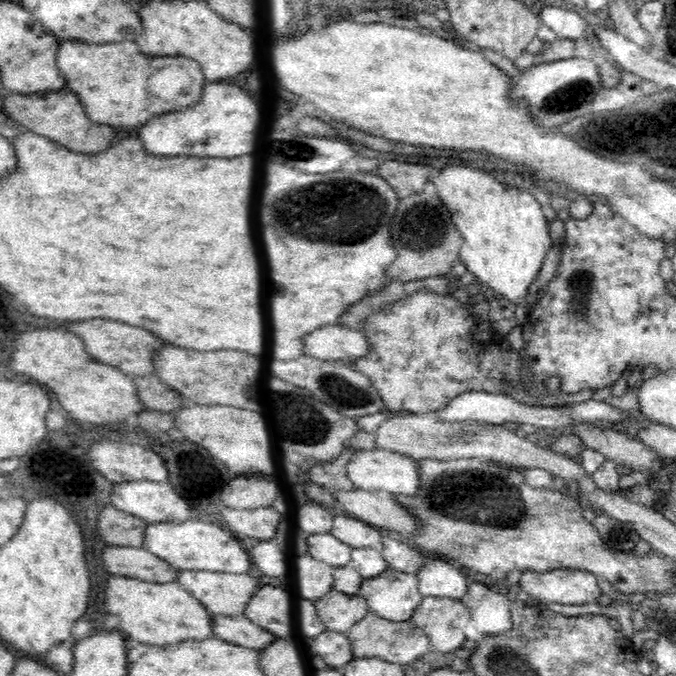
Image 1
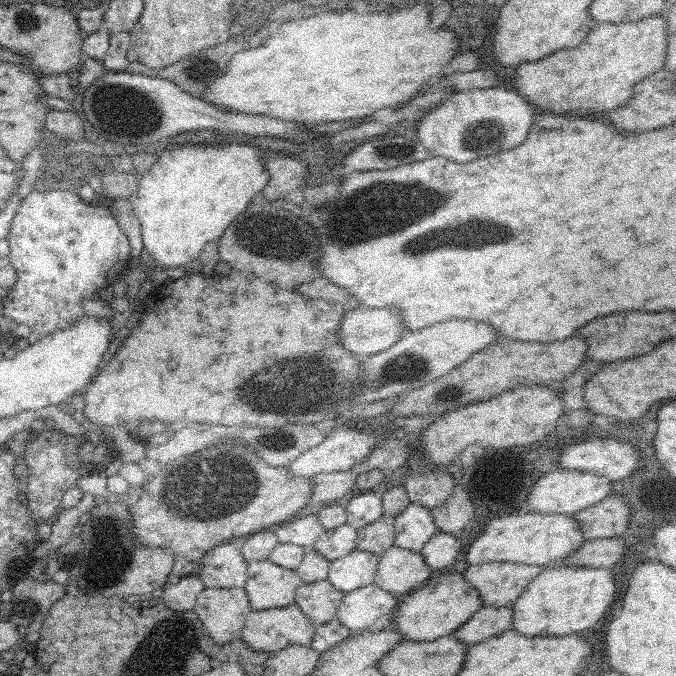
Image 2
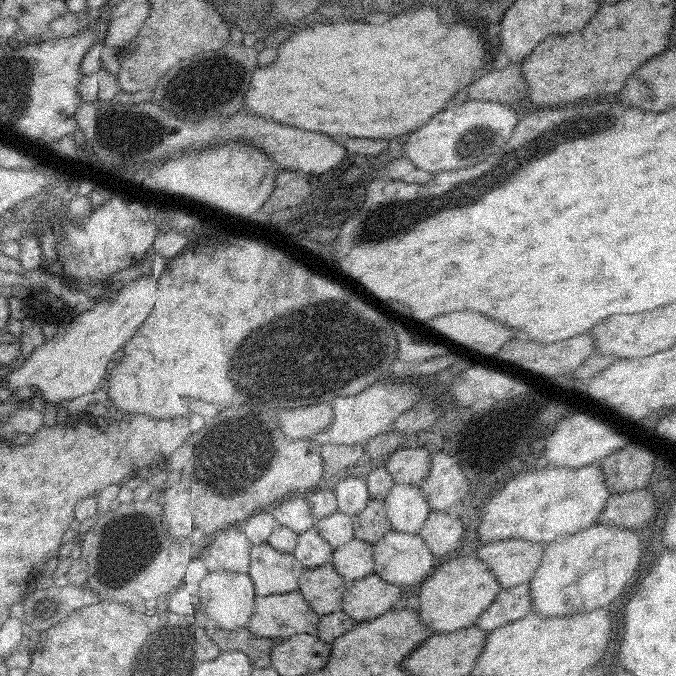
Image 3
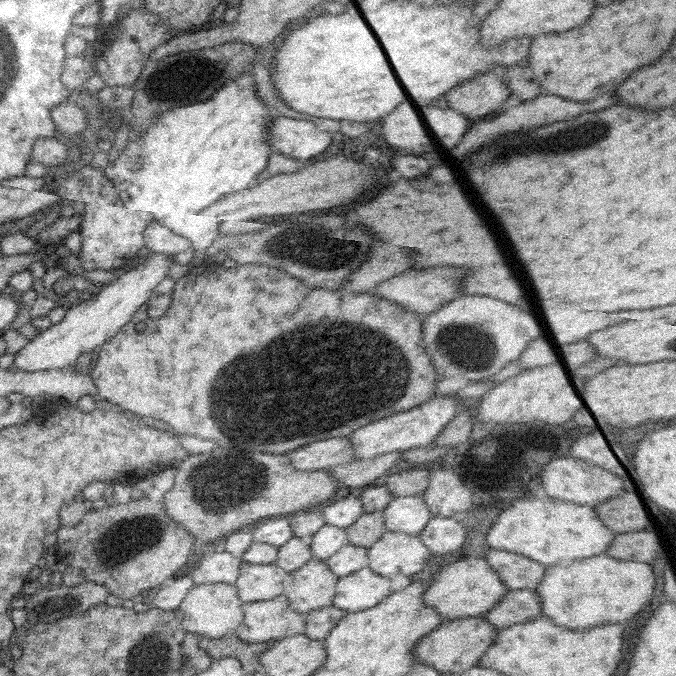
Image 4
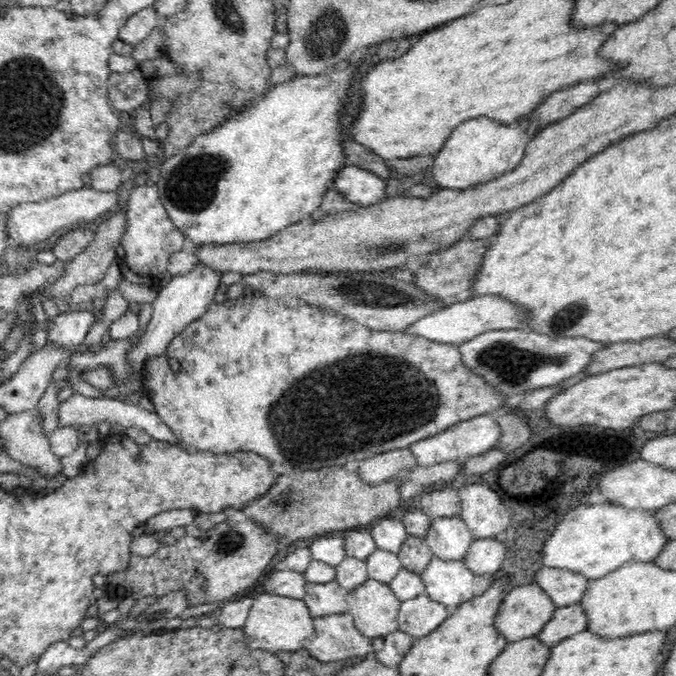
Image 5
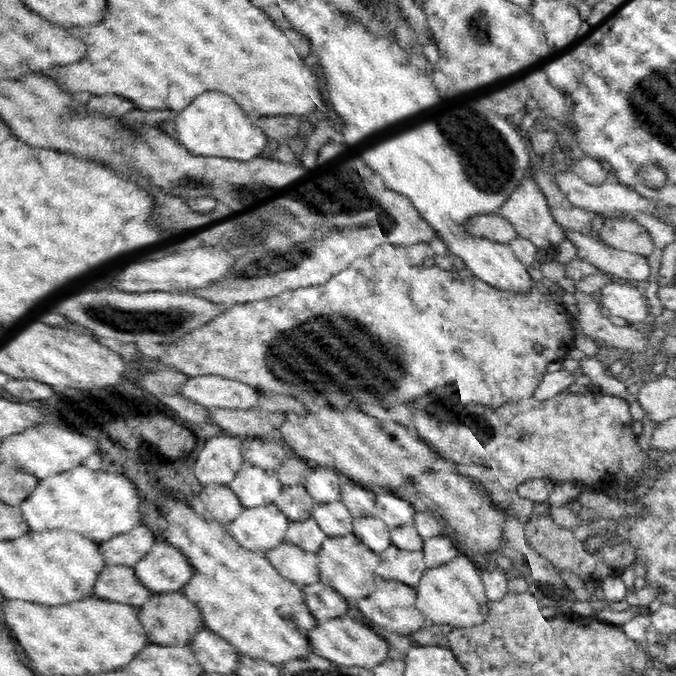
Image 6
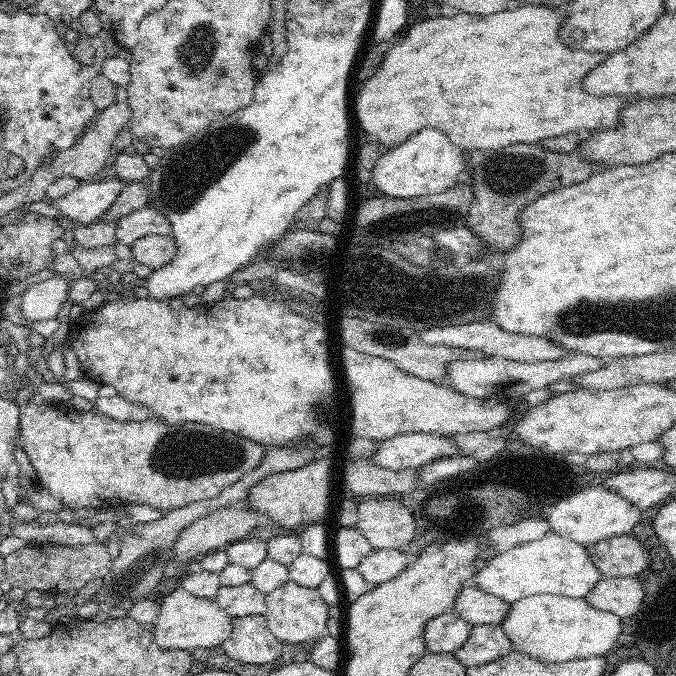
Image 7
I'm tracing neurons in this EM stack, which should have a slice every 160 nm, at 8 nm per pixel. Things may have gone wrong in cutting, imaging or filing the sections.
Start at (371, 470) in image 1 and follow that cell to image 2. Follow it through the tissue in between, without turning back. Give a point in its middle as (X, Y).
(342, 449)

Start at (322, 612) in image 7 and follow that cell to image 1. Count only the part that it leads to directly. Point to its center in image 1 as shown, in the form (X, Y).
(338, 611)

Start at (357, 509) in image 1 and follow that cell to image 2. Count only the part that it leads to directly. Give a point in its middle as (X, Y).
(330, 486)

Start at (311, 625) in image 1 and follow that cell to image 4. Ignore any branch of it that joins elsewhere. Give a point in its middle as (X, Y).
(361, 590)

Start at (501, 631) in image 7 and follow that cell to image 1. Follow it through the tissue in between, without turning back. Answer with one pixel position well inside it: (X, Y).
(237, 630)

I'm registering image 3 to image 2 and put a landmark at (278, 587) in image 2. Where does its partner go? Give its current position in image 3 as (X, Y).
(279, 577)

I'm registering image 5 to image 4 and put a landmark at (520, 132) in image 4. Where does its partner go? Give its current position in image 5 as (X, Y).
(584, 136)

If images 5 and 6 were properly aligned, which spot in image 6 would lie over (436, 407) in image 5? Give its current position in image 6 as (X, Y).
(260, 363)

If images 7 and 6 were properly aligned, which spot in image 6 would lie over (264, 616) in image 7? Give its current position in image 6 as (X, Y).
(381, 577)

